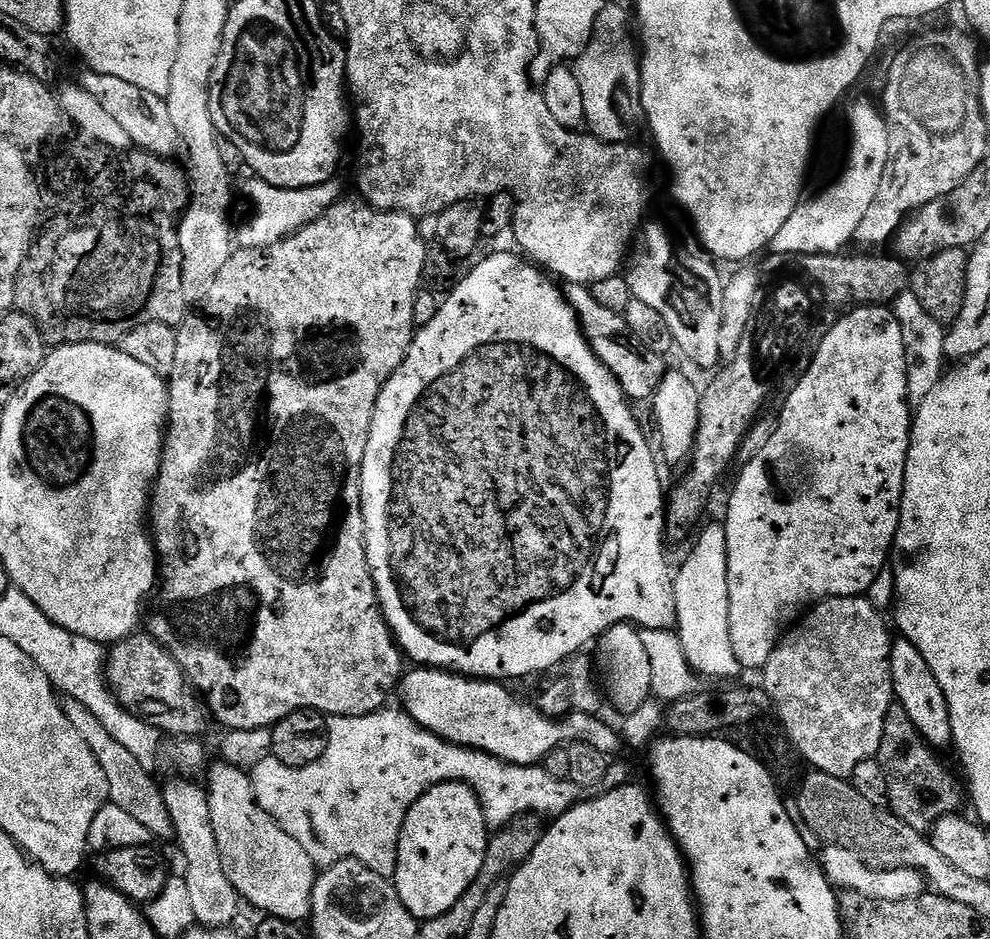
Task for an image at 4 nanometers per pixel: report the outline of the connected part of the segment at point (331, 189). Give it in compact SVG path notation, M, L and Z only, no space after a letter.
M339 179L327 180L325 184L310 186L309 188L275 188L273 184L255 182L248 188L248 196L256 207L252 220L248 220L240 229L236 228L234 240L241 248L268 248L293 236L299 228L313 224L323 212L330 210L334 205L341 203L345 195L344 188Z

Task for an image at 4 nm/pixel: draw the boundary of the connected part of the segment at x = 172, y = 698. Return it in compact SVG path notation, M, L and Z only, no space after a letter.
M147 634L130 635L107 649L106 679L116 701L126 711L147 720L165 737L196 738L210 724L201 697L184 677L178 662L174 662L171 654Z

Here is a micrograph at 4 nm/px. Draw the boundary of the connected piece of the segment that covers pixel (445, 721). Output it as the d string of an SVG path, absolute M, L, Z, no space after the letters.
M416 666L413 667L413 672L405 671L403 673L402 679L398 685L398 696L401 696L404 699L404 704L402 704L403 711L408 713L408 717L412 719L415 724L420 724L424 729L428 732L433 732L434 735L442 737L444 740L450 741L452 744L459 744L462 748L477 748L480 752L485 752L486 754L490 754L491 756L497 756L499 760L505 760L506 762L510 762L511 764L534 764L539 765L542 760L546 758L548 754L555 748L567 745L569 742L577 742L580 741L582 743L587 744L588 746L592 746L596 748L596 750L600 751L606 757L612 758L615 757L616 751L619 748L622 748L622 739L621 733L611 728L610 725L607 724L604 720L599 720L601 717L599 715L593 714L591 712L578 712L571 711L568 716L564 716L560 719L552 719L547 717L546 714L542 714L537 705L535 703L530 702L527 704L524 700L519 700L518 697L515 696L514 693L511 692L511 687L505 686L503 683L494 681L494 680L481 680L479 678L473 678L470 676L465 676L458 672L453 672L451 670L445 670L442 668L430 668L427 666Z

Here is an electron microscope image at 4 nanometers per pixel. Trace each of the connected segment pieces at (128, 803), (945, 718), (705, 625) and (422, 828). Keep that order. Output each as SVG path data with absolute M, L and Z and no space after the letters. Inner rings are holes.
M65 699L63 705L66 718L70 718L70 726L74 726L74 730L78 730L82 738L86 738L86 746L94 750L94 758L98 758L98 766L102 766L102 771L106 774L110 803L126 810L126 814L131 814L141 826L146 826L146 830L150 830L150 834L157 841L171 841L173 835L170 810L166 810L161 785L152 781L153 773L144 768L142 762L138 762L138 758L134 758L134 754L126 750L126 746L110 738L110 734L106 734L105 728L102 727L102 722L98 722L98 718L94 718L94 714L90 714L90 710L82 706L82 702Z
M903 638L893 639L890 674L895 703L902 705L906 710L918 734L922 734L922 738L932 748L944 750L944 747L949 747L952 744L950 706L946 702L946 694L942 694L942 686L938 686L938 678L934 678L926 658L922 658L922 653L919 652L918 646L914 646L914 642Z
M720 522L710 525L704 533L702 532L695 537L696 545L692 548L692 554L685 558L680 573L677 571L674 576L674 628L693 672L704 678L717 676L720 680L728 680L731 676L741 675L742 672L738 658L734 658L734 646L730 646L730 602L726 578L728 532Z
M455 780L436 784L406 814L398 842L394 883L402 906L416 921L433 920L446 914L478 878L490 839L484 808L469 784Z

